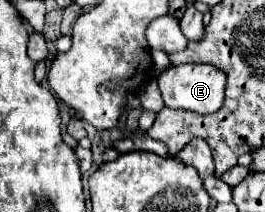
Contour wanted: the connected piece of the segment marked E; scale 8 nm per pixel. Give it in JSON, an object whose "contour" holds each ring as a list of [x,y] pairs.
{"contour":[[[179,64],[167,68],[159,76],[159,90],[163,94],[165,106],[169,108],[181,108],[189,112],[199,112],[199,114],[213,114],[217,108],[223,106],[223,96],[225,96],[225,80],[227,76],[213,68],[211,64]]]}

